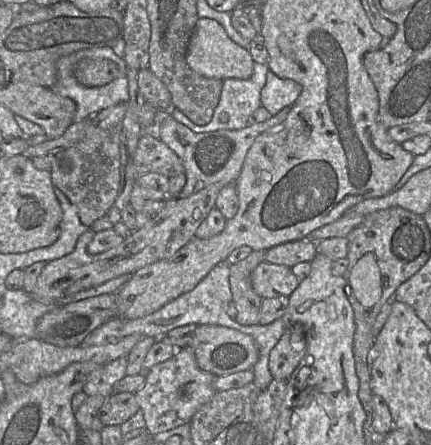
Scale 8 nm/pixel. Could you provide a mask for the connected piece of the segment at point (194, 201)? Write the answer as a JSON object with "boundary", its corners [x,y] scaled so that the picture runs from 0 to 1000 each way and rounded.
{"boundary":[[[661,240],[617,272],[552,292],[510,290],[457,299],[399,261],[360,281],[360,303],[406,342],[429,375],[432,413],[425,425],[408,443],[392,443],[381,467],[353,485],[336,508],[311,517],[285,535],[283,546],[253,562],[218,573],[204,569],[202,553],[220,524],[204,512],[183,530],[165,569],[107,589],[79,652],[67,658],[72,667],[100,683],[135,683],[144,670],[281,618],[304,618],[327,600],[401,575],[455,533],[455,517],[501,465],[510,429],[548,411],[592,312],[633,285],[654,281],[673,243]]]}

